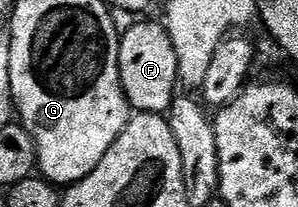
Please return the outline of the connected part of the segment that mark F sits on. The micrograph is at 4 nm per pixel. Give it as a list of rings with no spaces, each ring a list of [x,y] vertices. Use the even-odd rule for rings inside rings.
[[[138,23],[121,32],[118,41],[120,81],[131,108],[138,113],[166,113],[173,105],[180,87],[176,49],[165,26],[158,23]]]

